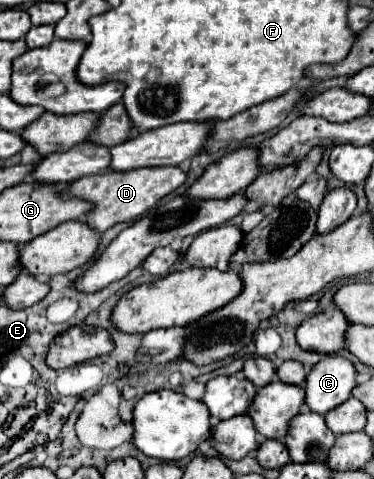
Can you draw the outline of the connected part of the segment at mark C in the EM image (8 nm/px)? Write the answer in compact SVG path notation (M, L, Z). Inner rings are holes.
M324 356L306 376L304 404L316 414L326 414L348 400L356 386L354 376L356 370L350 360L342 356Z

